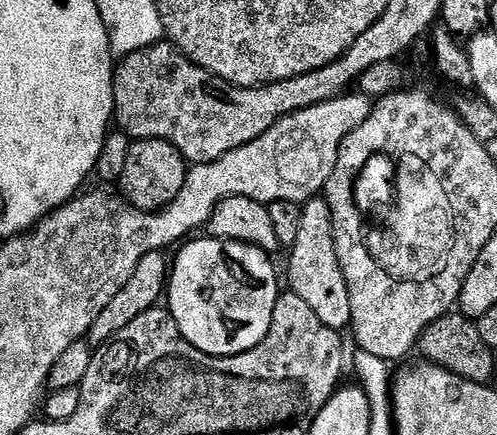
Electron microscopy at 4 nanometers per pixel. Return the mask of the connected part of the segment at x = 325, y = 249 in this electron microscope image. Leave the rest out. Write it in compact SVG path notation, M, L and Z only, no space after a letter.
M316 196L303 206L301 220L301 236L297 236L297 244L290 247L291 263L285 270L285 278L291 281L290 293L301 296L313 313L321 320L321 324L329 324L329 328L343 332L351 324L351 287L348 286L335 247L335 216L326 197Z

